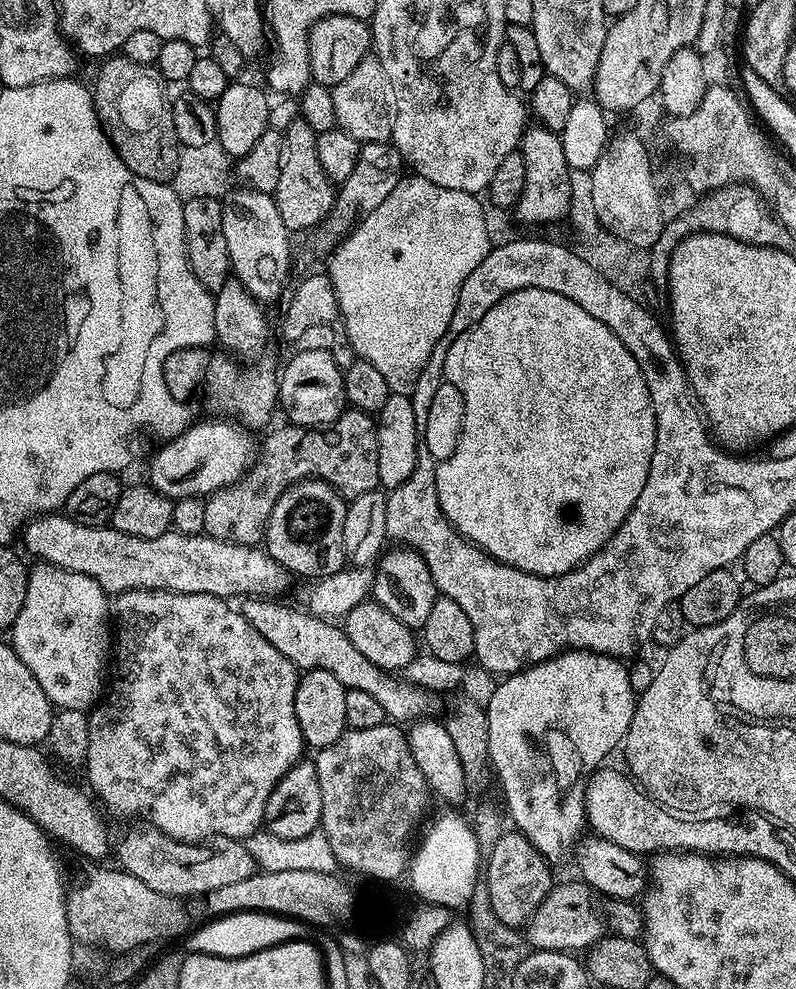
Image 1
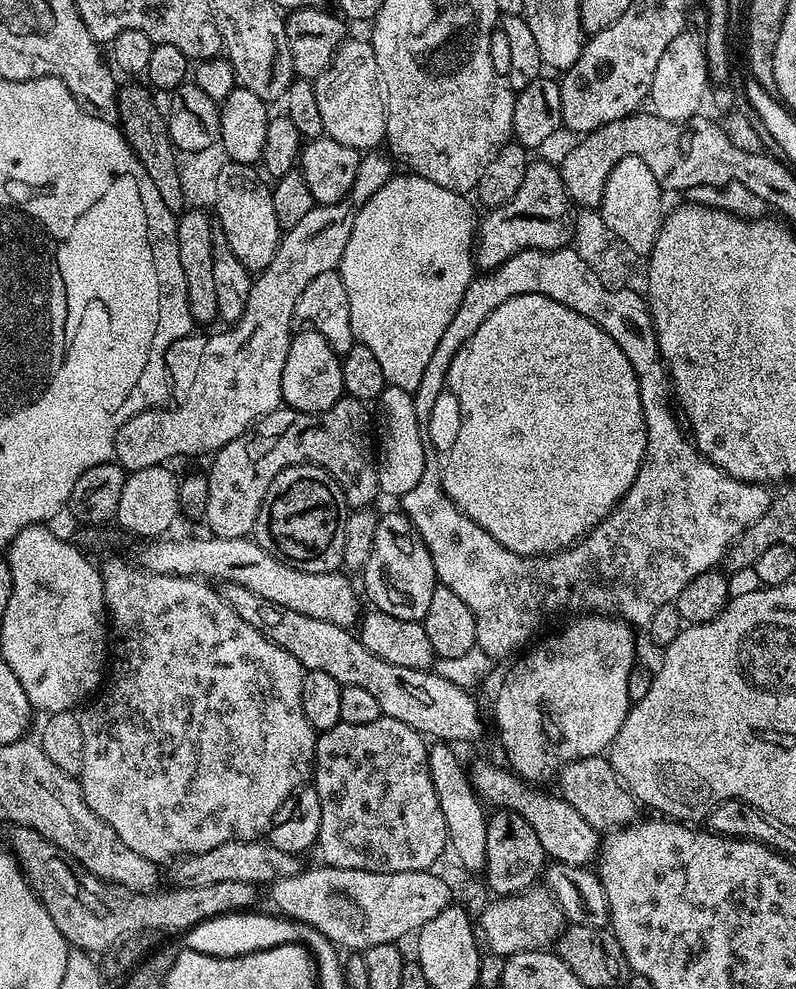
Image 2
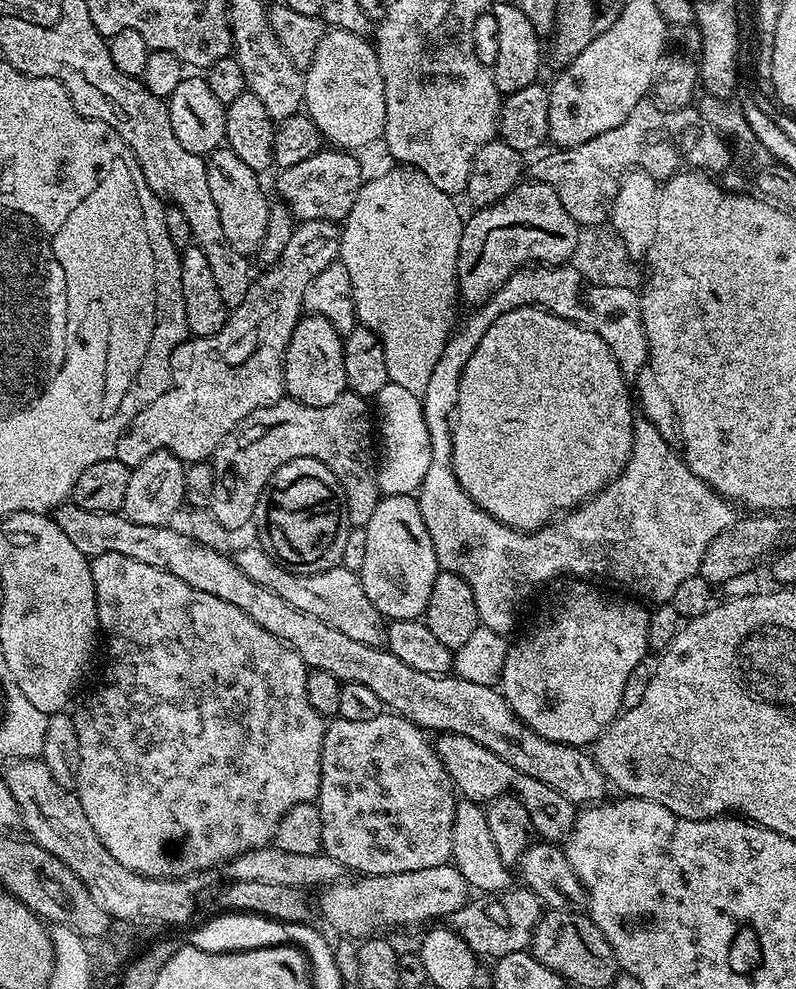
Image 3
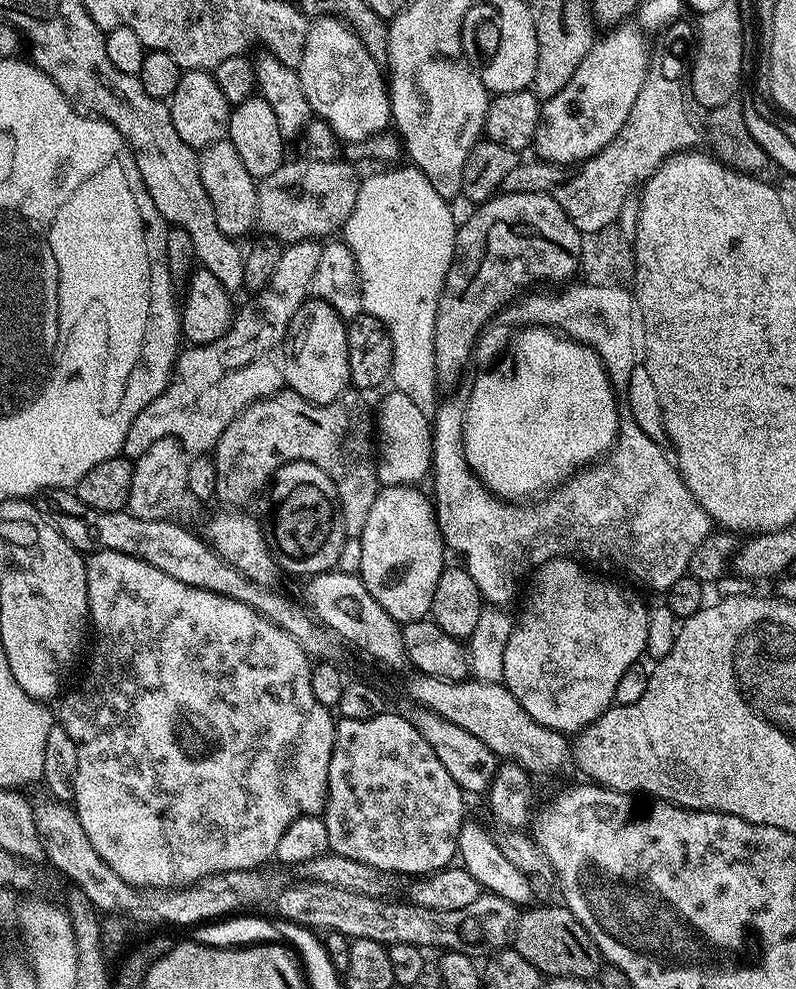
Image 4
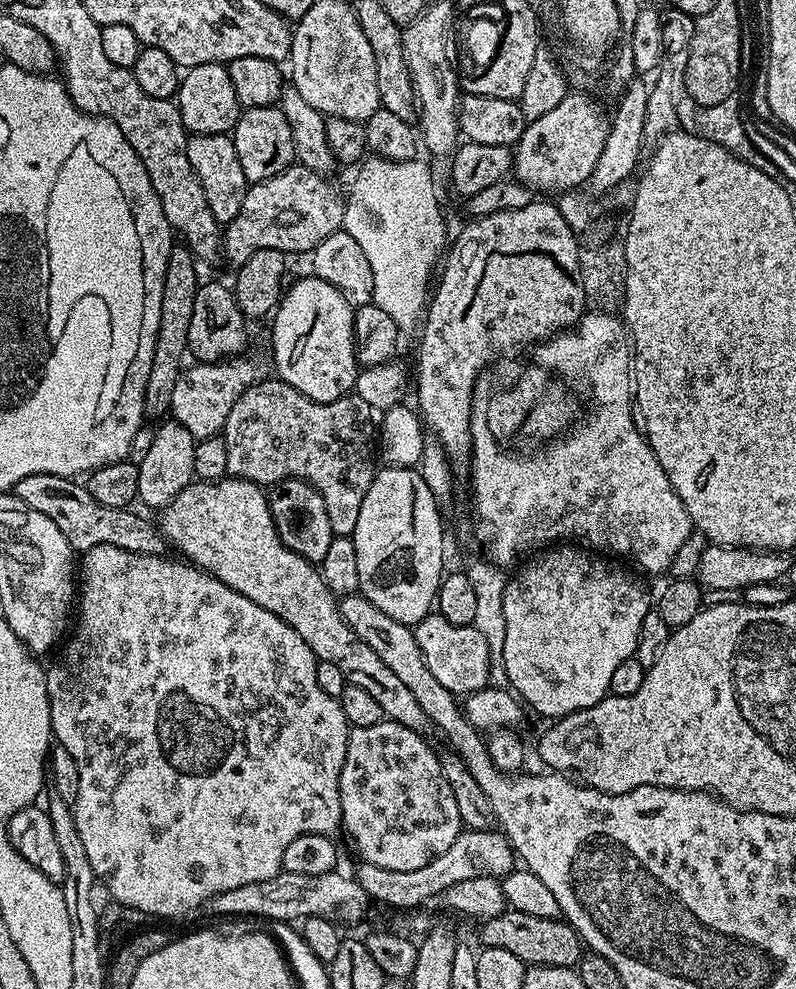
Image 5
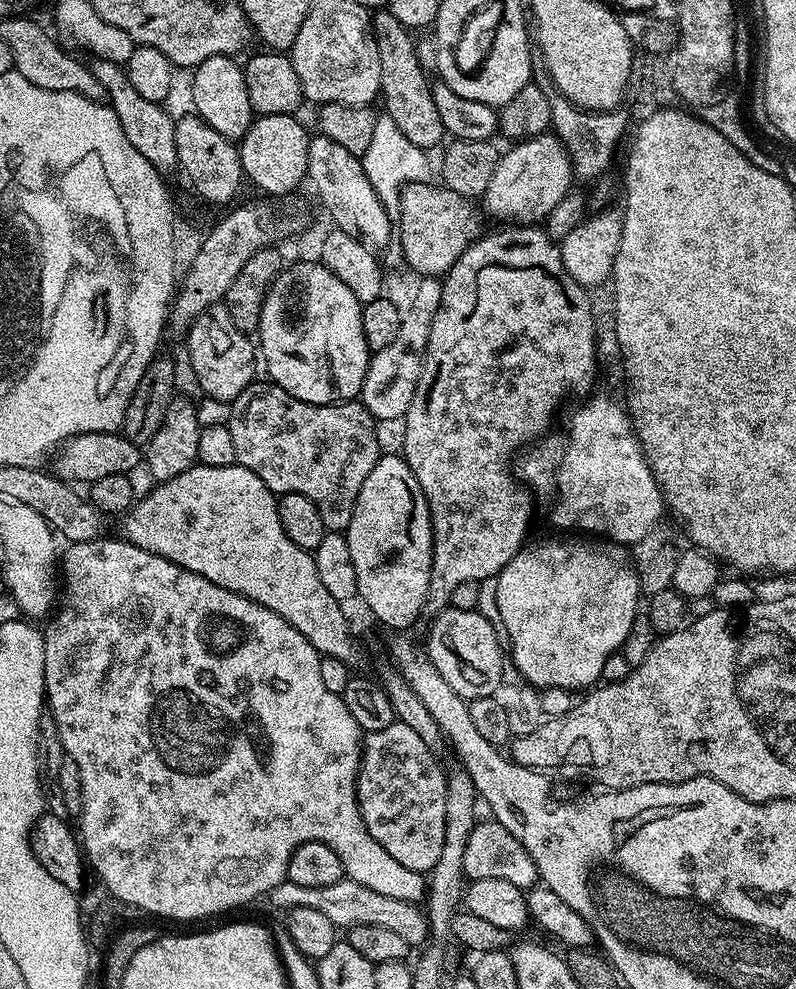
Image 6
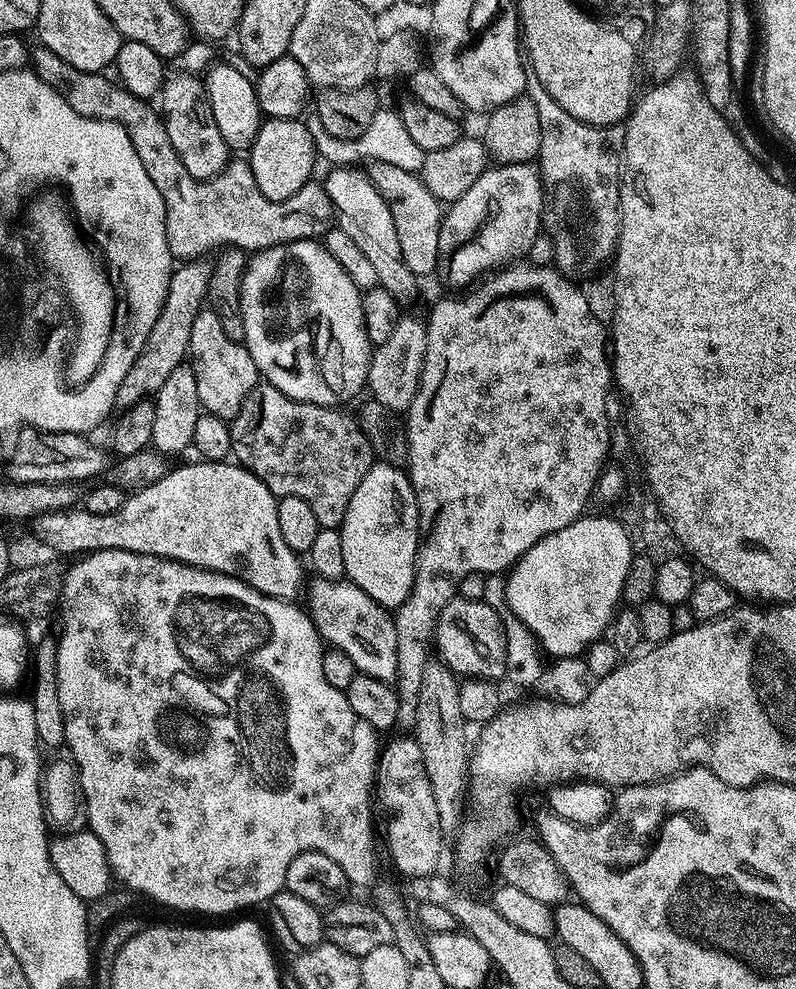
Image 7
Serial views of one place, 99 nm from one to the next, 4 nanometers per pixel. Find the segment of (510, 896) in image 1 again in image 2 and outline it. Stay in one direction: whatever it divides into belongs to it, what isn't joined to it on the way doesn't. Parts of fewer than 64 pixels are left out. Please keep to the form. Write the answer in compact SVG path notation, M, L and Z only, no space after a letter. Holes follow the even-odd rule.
M504 810L494 814L489 817L487 824L484 878L489 891L499 897L519 895L533 885L531 883L537 876L539 879L546 864L546 857L538 842L537 832L524 818Z

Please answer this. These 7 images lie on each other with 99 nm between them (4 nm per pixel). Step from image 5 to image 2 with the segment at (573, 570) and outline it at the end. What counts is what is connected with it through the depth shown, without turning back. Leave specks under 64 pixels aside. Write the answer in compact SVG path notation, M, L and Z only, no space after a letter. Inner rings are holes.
M590 614L569 620L572 621L561 632L546 637L541 644L533 643L505 674L496 692L496 728L508 755L507 763L520 779L533 786L543 785L543 780L551 776L553 779L561 766L573 760L601 755L611 745L622 722L626 722L630 707L627 675L638 660L636 644L632 641L633 625L610 614Z

